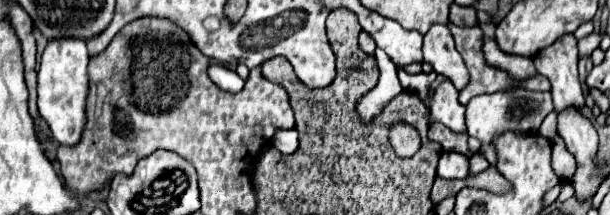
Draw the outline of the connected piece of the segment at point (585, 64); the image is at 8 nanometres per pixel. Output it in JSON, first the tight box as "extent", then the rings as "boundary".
{"extent":[578,56,594,96],"boundary":[[[584,56],[584,58],[580,58],[580,62],[578,62],[578,72],[580,72],[580,82],[582,82],[582,88],[584,88],[584,96],[588,96],[586,76],[588,76],[588,72],[590,72],[592,68],[594,68],[594,64],[592,64],[590,56]]]}

